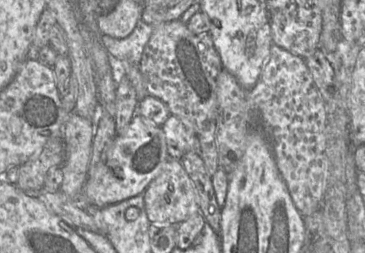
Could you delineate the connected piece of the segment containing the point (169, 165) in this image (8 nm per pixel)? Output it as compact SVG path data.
M169 158L143 194L151 224L179 224L200 213L195 185L180 159Z

